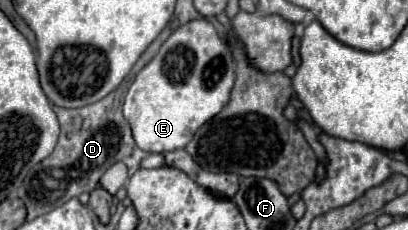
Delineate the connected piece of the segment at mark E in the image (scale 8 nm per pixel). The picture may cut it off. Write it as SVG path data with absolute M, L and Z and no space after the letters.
M195 18L183 26L179 26L159 48L153 60L135 76L123 104L123 116L131 124L135 144L153 154L171 152L177 148L185 148L195 132L213 116L217 116L223 106L231 98L231 88L235 82L235 64L231 52L217 34L215 26L207 18Z

